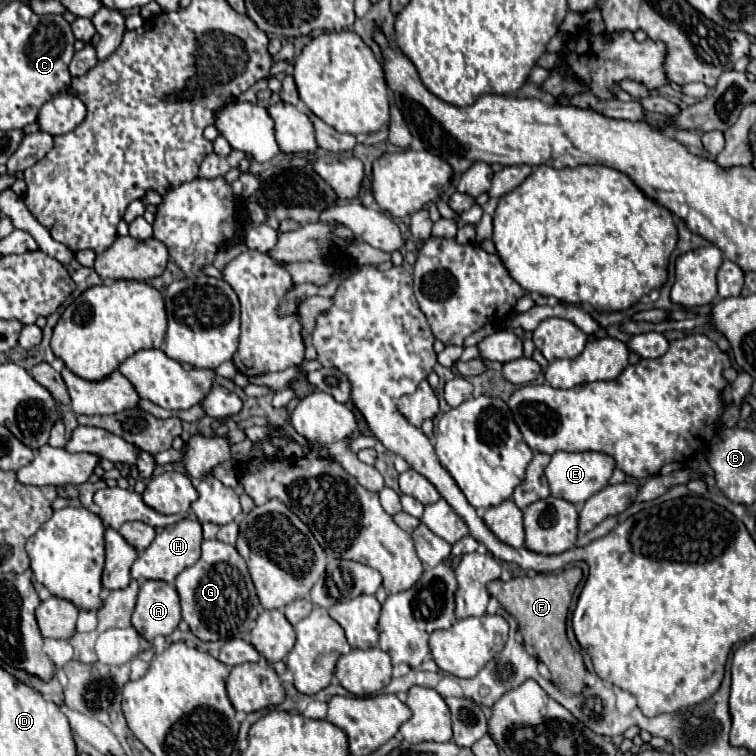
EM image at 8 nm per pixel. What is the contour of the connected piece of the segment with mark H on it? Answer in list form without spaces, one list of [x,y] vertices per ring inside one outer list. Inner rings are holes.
[[[182,519],[174,525],[164,527],[162,533],[156,535],[152,545],[138,555],[138,559],[132,565],[130,575],[134,579],[160,579],[166,583],[174,583],[176,575],[184,571],[186,567],[194,565],[200,559],[200,545],[202,545],[202,527],[198,521]]]

